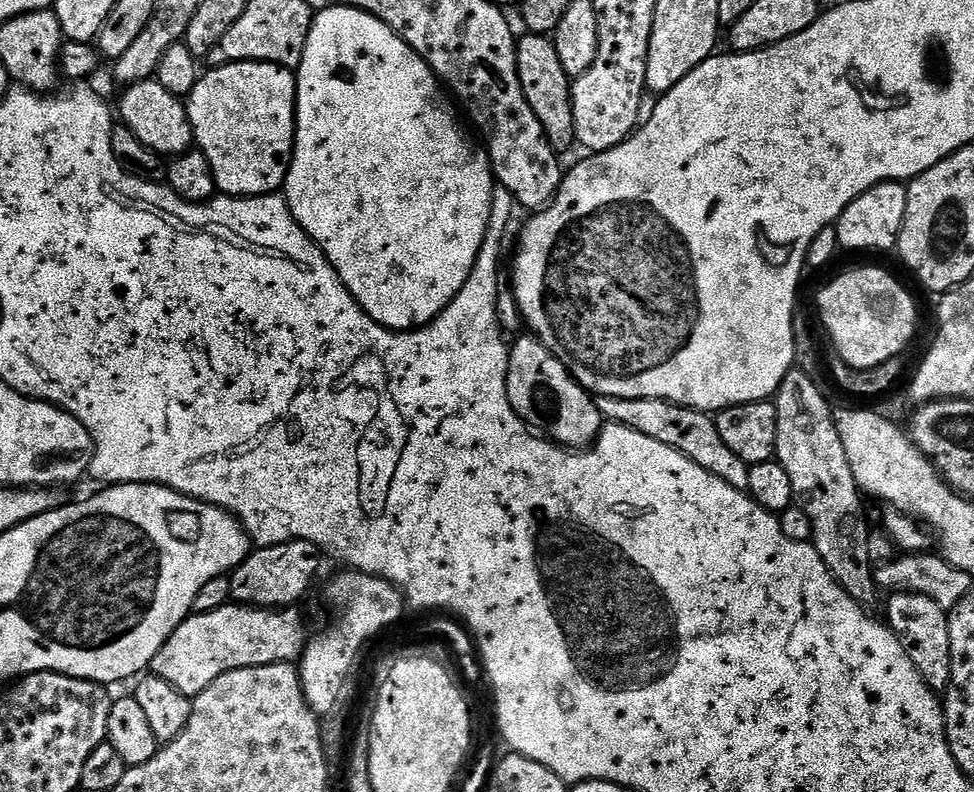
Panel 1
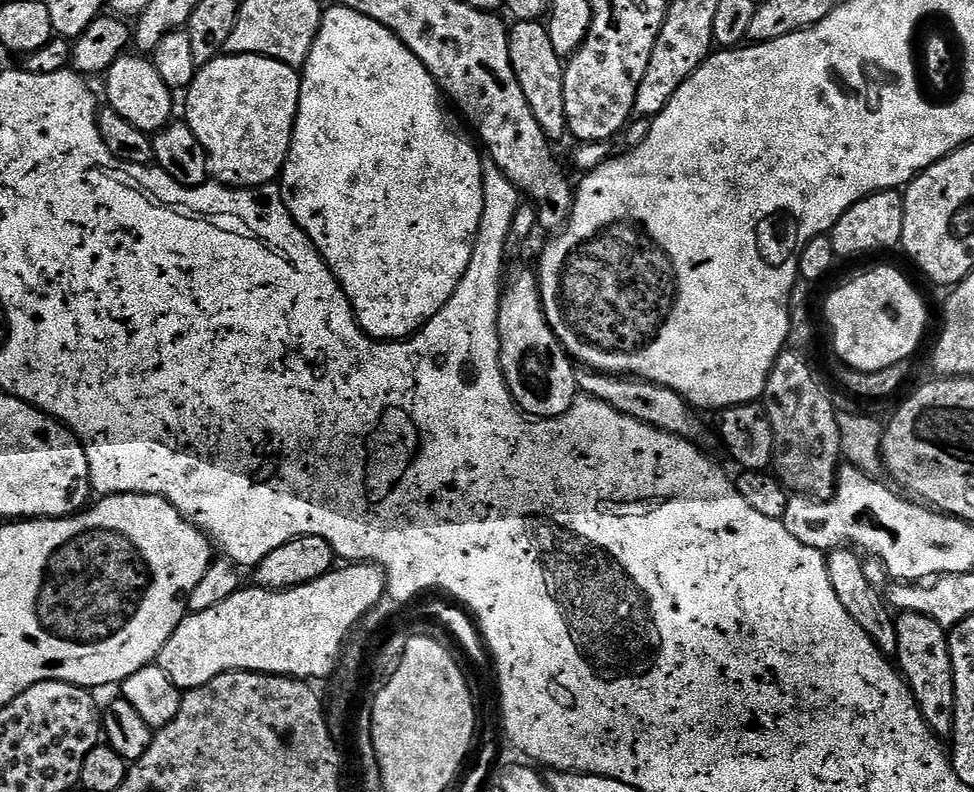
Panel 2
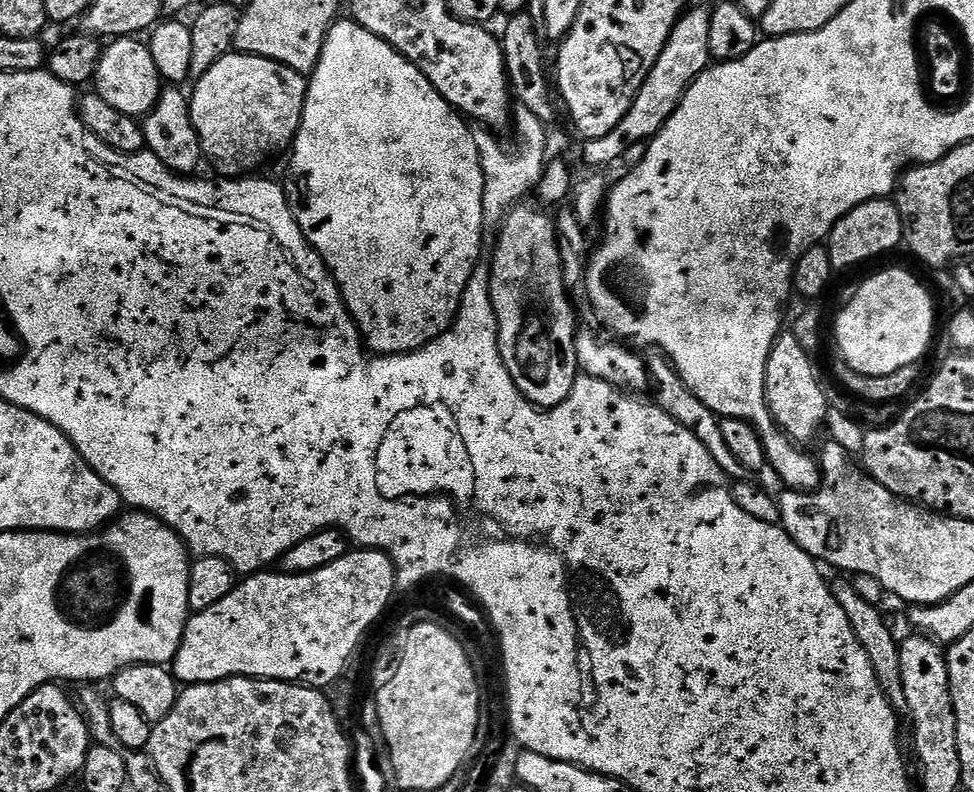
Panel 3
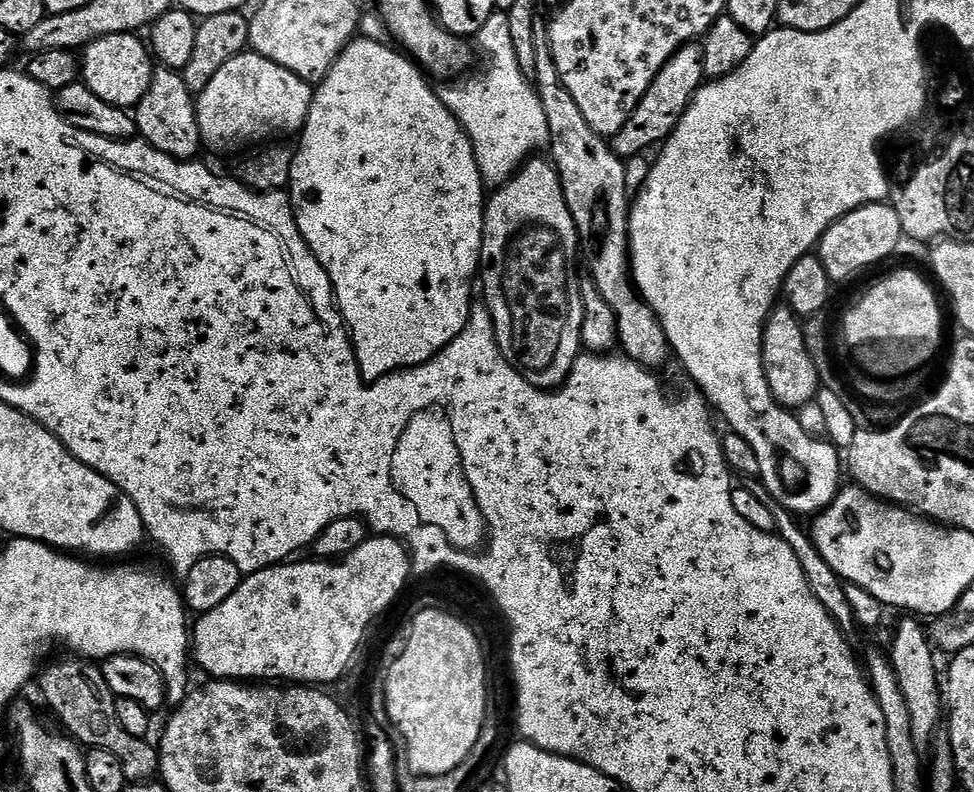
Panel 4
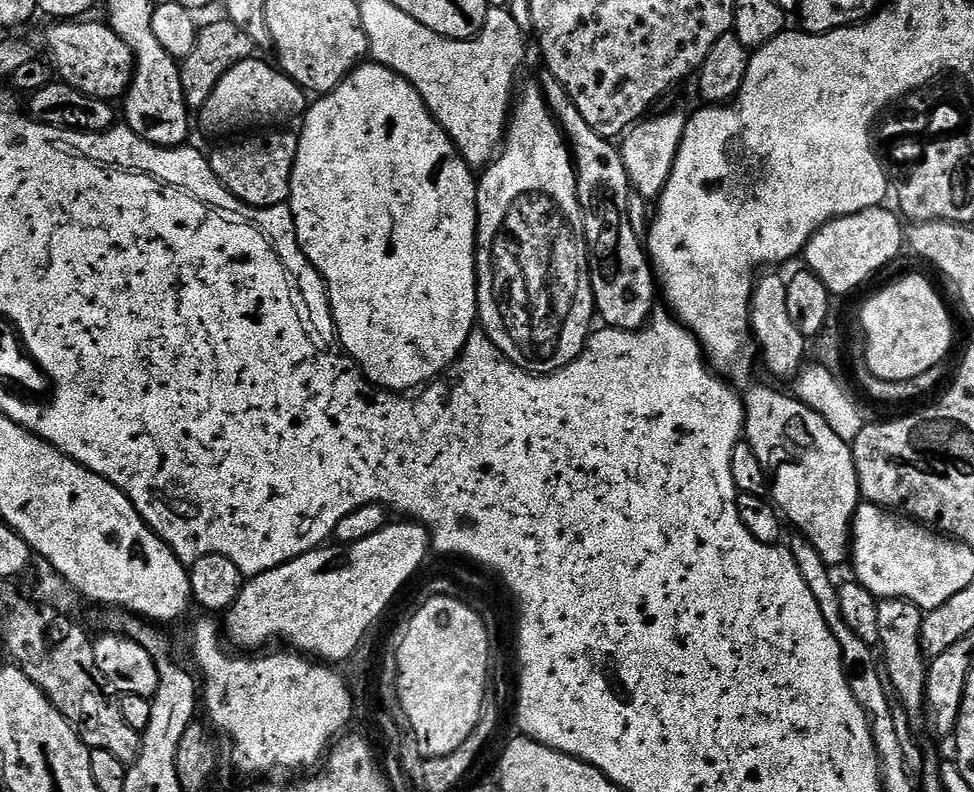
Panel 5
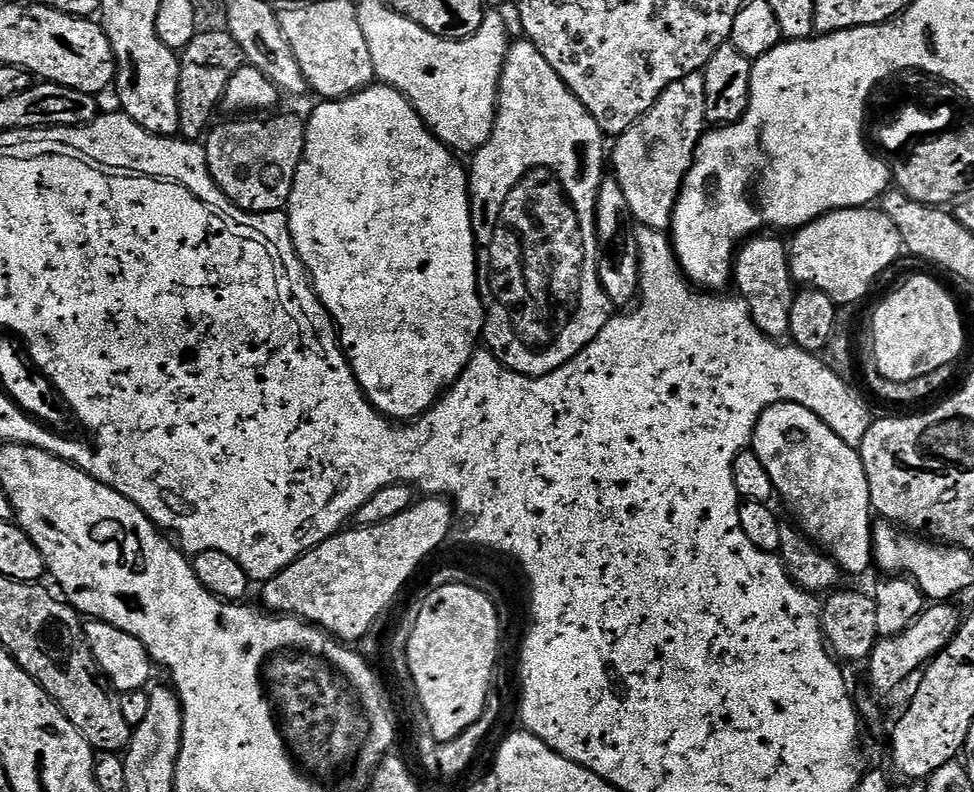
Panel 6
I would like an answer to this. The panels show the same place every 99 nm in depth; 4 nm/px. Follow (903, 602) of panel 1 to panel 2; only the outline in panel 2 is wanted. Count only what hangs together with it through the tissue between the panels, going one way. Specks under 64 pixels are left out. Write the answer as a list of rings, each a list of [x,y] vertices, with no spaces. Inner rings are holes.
[[[901,612],[895,617],[898,646],[894,657],[914,702],[933,734],[941,738],[952,735],[954,726],[954,670],[950,662],[948,632],[926,614]]]

